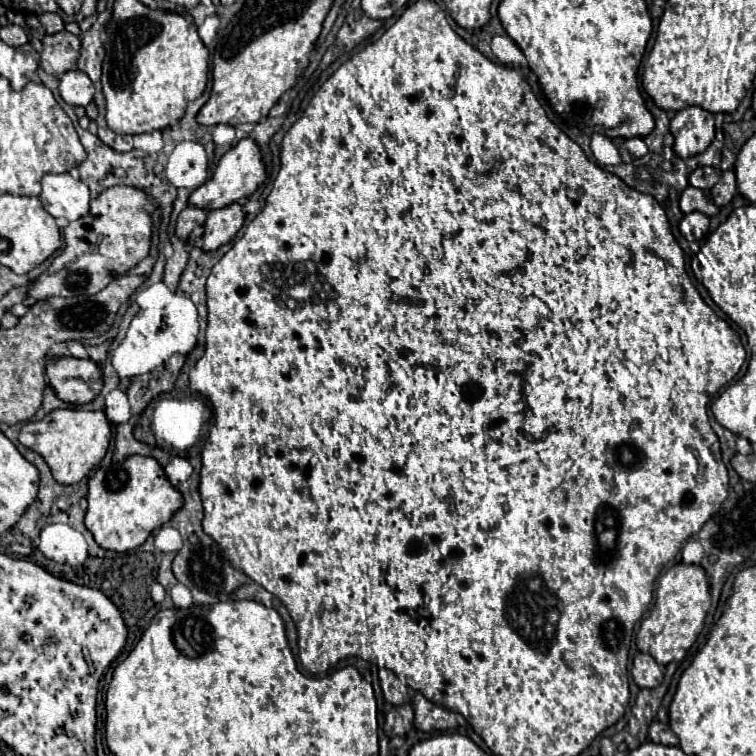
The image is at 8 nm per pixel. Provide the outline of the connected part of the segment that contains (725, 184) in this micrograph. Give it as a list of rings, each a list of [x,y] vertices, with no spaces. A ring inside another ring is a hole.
[[[724,170],[720,174],[718,184],[710,190],[710,196],[712,196],[716,206],[726,206],[732,200],[734,194],[736,194],[736,176],[734,176],[734,170]]]

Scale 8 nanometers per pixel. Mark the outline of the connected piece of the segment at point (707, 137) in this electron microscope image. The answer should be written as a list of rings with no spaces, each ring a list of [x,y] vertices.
[[[688,106],[676,112],[670,122],[674,134],[674,152],[688,158],[704,152],[714,140],[714,114],[700,106]]]

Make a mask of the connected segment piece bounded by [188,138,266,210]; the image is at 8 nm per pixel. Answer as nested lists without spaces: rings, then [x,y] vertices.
[[[244,138],[220,158],[214,176],[188,196],[188,206],[208,208],[208,210],[224,208],[224,206],[234,204],[242,198],[248,198],[264,182],[264,178],[266,178],[266,172],[264,172],[264,162],[262,162],[260,148],[254,140]]]

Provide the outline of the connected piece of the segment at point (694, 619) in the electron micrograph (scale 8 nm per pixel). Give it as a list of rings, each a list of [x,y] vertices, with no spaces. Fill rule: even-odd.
[[[674,564],[668,568],[658,582],[656,602],[646,620],[642,620],[636,634],[636,644],[642,652],[650,654],[660,666],[666,666],[674,660],[682,660],[688,648],[696,642],[698,634],[704,628],[706,614],[710,610],[710,586],[702,566],[698,564]]]

